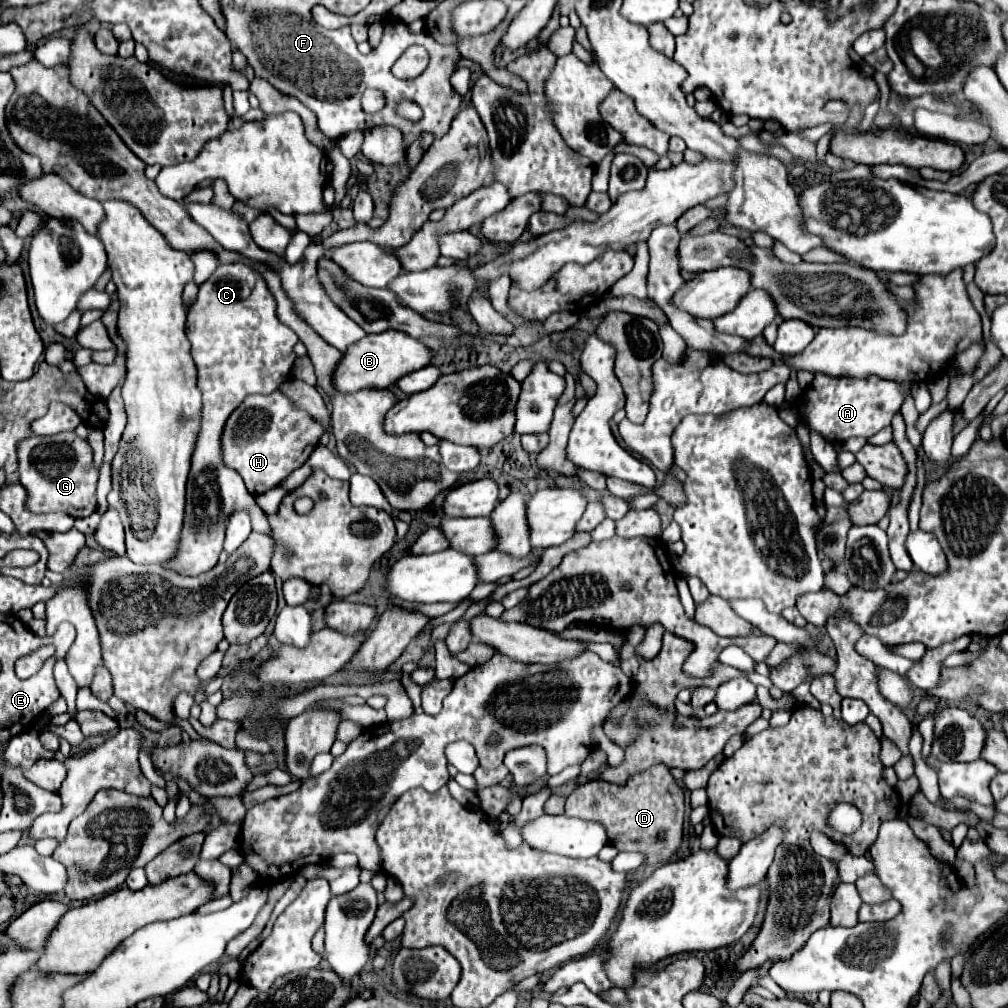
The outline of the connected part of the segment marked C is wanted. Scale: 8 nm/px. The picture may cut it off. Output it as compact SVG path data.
M243 262L221 264L219 270L215 270L215 274L199 288L197 302L189 308L187 338L191 342L193 360L199 368L197 384L199 384L199 390L203 392L203 420L201 420L201 434L197 438L197 446L195 446L195 454L193 454L189 482L187 482L187 508L185 508L185 522L181 528L179 548L177 548L175 556L171 558L171 562L167 560L163 564L165 568L175 570L177 574L199 576L199 574L211 570L219 560L229 516L235 510L249 508L255 502L255 498L243 486L243 480L239 478L239 474L235 474L235 470L227 470L223 466L223 460L219 454L219 434L223 432L225 418L239 406L239 402L243 402L245 396L271 394L291 374L291 366L295 362L293 346L297 344L297 334L289 326L279 322L275 310L277 310L277 302L275 302L273 294L269 292L263 276Z

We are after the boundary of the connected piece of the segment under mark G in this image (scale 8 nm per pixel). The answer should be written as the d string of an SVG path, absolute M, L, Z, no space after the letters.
M75 432L57 436L29 436L17 446L19 482L27 490L25 506L33 514L65 512L73 518L87 518L95 512L95 486L99 472L93 468L93 452L87 440Z

